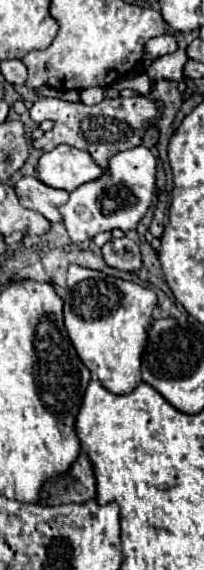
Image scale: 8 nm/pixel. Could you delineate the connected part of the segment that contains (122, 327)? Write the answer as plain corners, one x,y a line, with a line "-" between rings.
80,265
68,267
68,295
64,297
66,331
82,363
110,393
130,393
140,383
140,357
154,307
156,293
152,289

